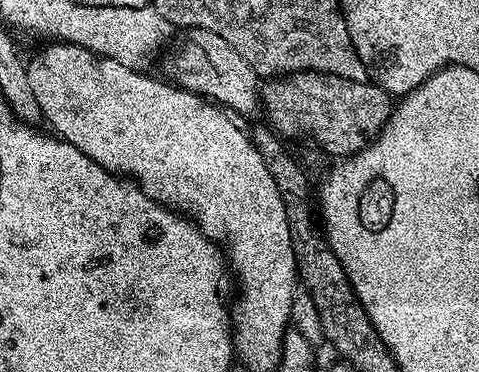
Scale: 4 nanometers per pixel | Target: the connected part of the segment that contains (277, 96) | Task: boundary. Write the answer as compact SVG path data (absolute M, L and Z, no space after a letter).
M299 71L281 77L267 80L260 89L260 105L266 109L269 128L283 138L307 137L315 141L326 153L331 153L334 159L349 157L369 145L378 132L382 130L392 112L392 97L373 83L366 81L349 81L331 73L311 73Z

